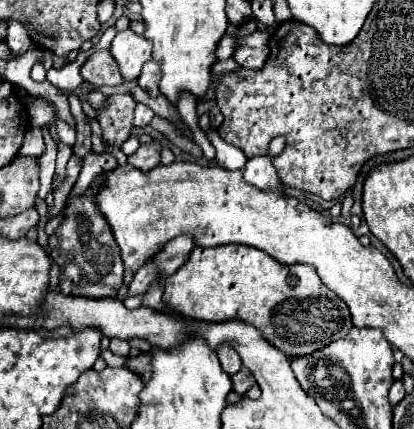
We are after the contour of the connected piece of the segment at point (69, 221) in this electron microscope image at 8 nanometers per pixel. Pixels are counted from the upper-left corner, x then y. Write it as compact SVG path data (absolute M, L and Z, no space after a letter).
M91 183L89 191L81 197L69 199L65 209L65 221L61 227L49 237L49 245L53 249L53 259L61 265L59 287L63 295L81 295L89 299L107 299L117 297L119 287L123 285L123 261L119 255L119 247L109 231L107 221L101 217L99 209L93 203L95 183Z

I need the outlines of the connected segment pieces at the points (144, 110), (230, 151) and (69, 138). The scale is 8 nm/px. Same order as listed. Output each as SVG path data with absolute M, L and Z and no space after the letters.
M137 103L133 125L135 125L135 127L145 127L145 125L149 125L151 119L153 119L153 111L151 111L151 107L147 107L147 105L143 105L143 103Z
M209 127L209 129L205 131L205 135L207 135L207 139L213 143L213 147L217 149L217 157L215 157L217 165L227 167L227 169L243 169L247 157L243 155L243 151L241 151L239 147L229 145L227 141L223 141L223 139L219 137L219 133L217 133L215 127Z
M57 119L57 137L59 137L61 143L65 143L65 145L71 147L75 143L75 127L71 127L69 123Z

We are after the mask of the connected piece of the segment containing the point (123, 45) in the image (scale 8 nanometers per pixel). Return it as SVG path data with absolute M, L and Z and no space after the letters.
M133 29L117 31L111 43L111 55L119 65L119 71L125 81L139 77L145 61L151 59L151 43L143 35L137 35Z

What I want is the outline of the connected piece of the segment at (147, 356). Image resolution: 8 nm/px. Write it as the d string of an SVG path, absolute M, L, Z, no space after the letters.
M141 353L137 357L129 357L125 365L131 371L135 371L137 375L141 375L143 383L147 383L151 379L151 353Z

